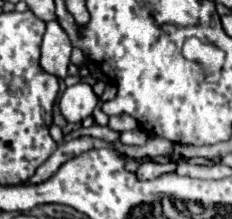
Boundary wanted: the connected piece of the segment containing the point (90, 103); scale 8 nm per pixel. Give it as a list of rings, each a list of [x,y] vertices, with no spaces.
[[[80,82],[64,90],[60,98],[60,110],[68,122],[76,124],[94,112],[94,108],[98,106],[98,100],[100,98],[94,94],[92,86],[86,82]]]

